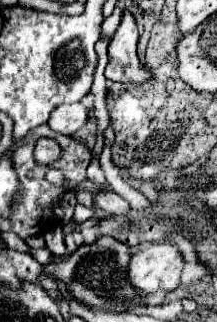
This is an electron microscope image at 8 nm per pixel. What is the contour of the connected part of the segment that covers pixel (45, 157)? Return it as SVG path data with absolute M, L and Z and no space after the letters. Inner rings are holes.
M40 138L36 144L36 150L34 150L34 156L36 156L38 164L52 164L62 156L62 150L54 140Z

